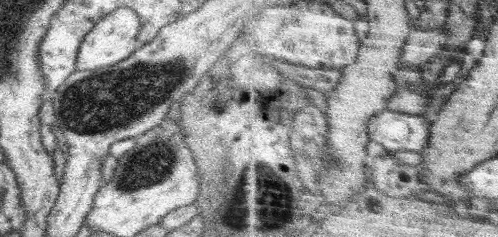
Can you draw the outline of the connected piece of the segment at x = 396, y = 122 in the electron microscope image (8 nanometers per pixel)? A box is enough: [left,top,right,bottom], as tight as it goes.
[369,110,431,154]

